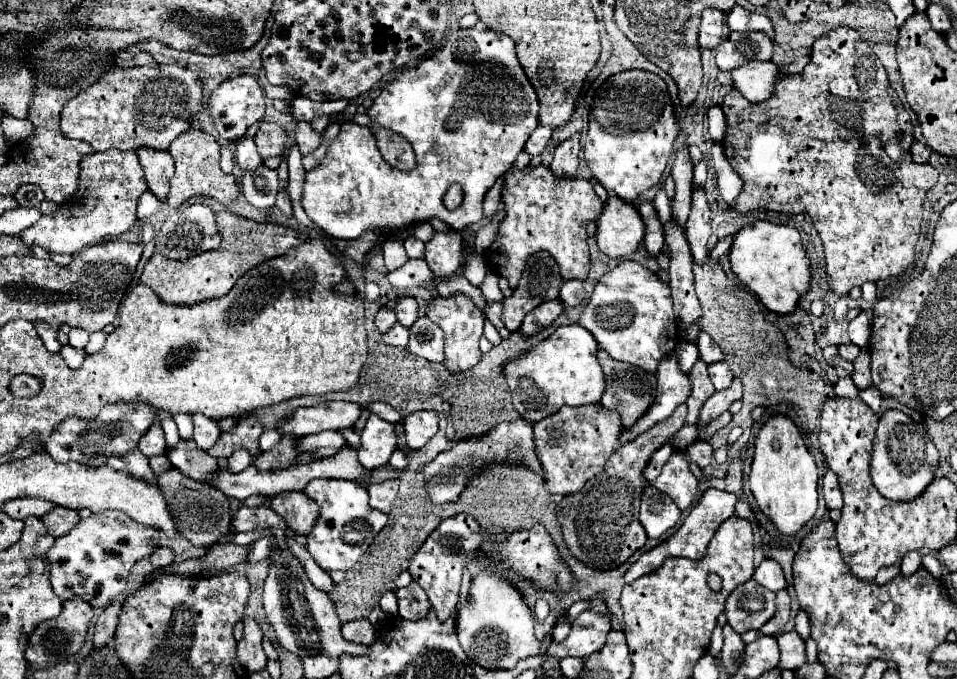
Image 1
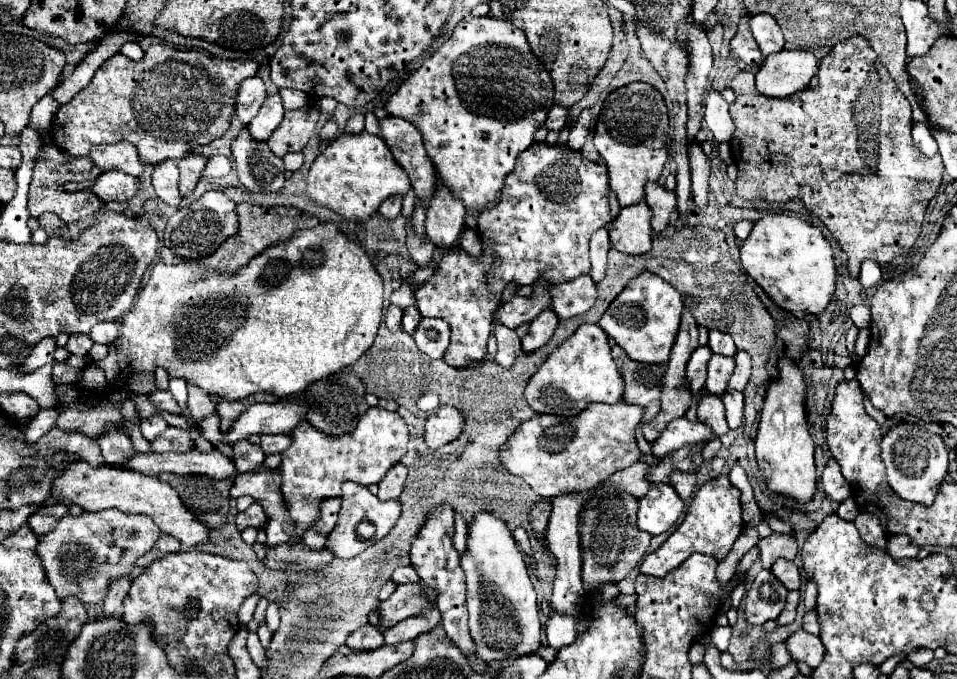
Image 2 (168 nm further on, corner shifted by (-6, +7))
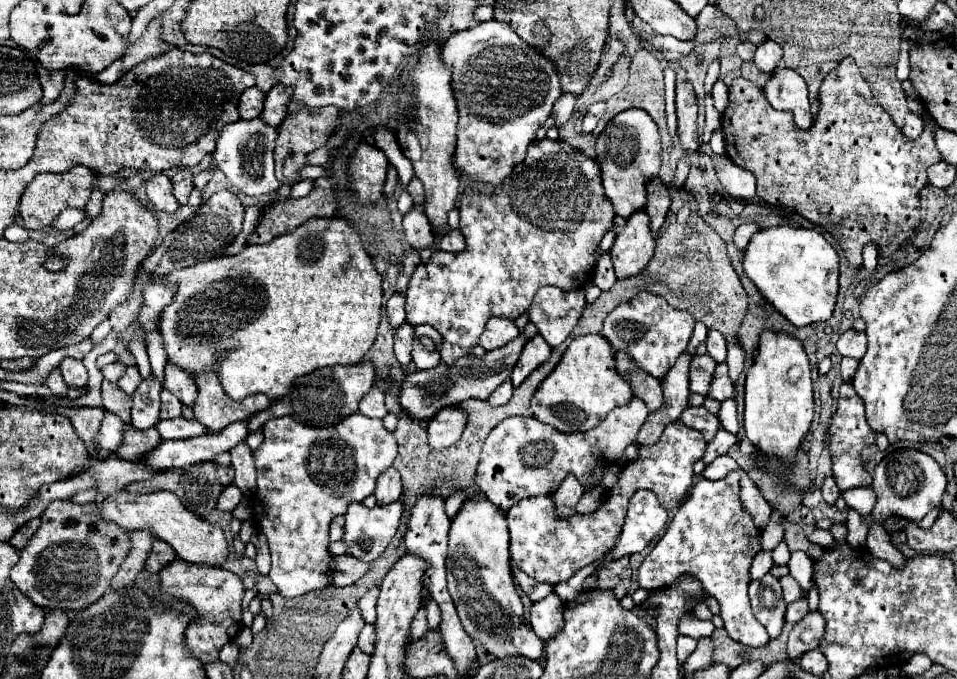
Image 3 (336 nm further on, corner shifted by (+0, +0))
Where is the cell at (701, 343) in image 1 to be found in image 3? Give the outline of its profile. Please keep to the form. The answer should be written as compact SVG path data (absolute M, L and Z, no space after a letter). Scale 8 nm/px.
M709 331L707 335L707 355L711 355L715 359L715 363L723 363L727 357L727 341L723 339L723 335L719 331Z

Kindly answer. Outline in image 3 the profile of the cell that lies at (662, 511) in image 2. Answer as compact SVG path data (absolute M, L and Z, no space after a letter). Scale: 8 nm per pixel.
M637 491L629 501L629 511L625 517L623 531L611 551L613 557L633 555L643 551L653 537L665 527L669 513L657 501L653 491Z

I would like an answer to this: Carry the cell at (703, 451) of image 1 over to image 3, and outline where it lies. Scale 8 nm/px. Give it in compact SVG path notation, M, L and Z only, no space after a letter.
M719 429L719 431L717 431L717 437L713 439L713 443L707 445L707 451L705 451L705 455L703 455L705 465L709 465L713 459L725 455L733 445L735 445L735 435L733 435L733 433L727 433L725 429Z

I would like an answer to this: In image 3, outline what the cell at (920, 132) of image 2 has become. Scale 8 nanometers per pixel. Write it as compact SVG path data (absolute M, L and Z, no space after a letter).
M909 113L905 119L905 125L901 129L909 139L917 139L923 133L923 119L915 113Z

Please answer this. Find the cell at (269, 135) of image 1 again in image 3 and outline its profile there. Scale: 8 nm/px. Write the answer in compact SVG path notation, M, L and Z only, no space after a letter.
M291 101L287 109L287 119L277 129L277 141L275 141L275 175L281 183L295 183L297 171L305 165L307 153L319 149L325 145L327 137L333 133L339 119L337 107L319 107L311 109L305 103Z

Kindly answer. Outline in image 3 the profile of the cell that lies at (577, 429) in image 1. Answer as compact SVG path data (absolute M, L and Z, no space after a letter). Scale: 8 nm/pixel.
M633 397L627 405L615 407L597 427L585 433L563 433L551 425L539 423L535 417L509 417L485 439L477 465L477 487L503 511L525 497L553 495L569 473L573 473L583 487L591 487L599 483L609 465L619 461L623 451L635 443L637 431L647 415L645 403Z

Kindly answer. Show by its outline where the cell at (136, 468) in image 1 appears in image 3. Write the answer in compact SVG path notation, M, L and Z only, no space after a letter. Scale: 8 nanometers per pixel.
M65 403L65 409L63 409L63 415L71 419L79 439L83 439L85 447L87 447L87 453L91 459L97 459L99 457L99 451L101 447L97 445L95 437L99 433L99 427L101 427L101 419L103 419L103 407L81 407L81 409L73 409Z

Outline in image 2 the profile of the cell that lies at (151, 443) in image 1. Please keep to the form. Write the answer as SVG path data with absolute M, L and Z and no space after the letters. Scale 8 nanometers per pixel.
M153 414L153 416L145 418L145 420L141 420L141 432L143 432L143 436L145 436L149 442L153 440L153 436L159 436L165 428L167 428L167 422L165 422L163 416L159 416L159 414Z

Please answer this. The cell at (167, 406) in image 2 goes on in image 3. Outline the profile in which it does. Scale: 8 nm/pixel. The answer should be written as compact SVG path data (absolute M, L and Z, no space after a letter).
M177 417L177 419L161 419L159 421L159 433L163 439L189 439L189 437L197 437L203 435L207 429L197 421L197 419L185 419L185 417Z

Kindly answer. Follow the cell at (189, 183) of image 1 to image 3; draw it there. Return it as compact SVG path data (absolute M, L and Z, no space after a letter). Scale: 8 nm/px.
M181 169L177 175L173 175L173 195L175 199L185 205L187 199L189 199L189 193L193 189L193 175L189 169Z

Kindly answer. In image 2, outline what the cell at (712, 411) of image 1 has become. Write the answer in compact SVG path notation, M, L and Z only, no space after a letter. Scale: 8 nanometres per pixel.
M737 350L735 362L737 362L737 366L729 380L729 390L743 390L751 376L751 356L745 350Z

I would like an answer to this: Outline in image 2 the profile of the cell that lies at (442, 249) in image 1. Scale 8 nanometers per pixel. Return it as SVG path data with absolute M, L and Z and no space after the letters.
M437 184L427 208L425 230L427 236L443 250L449 250L465 230L465 206L443 184Z

